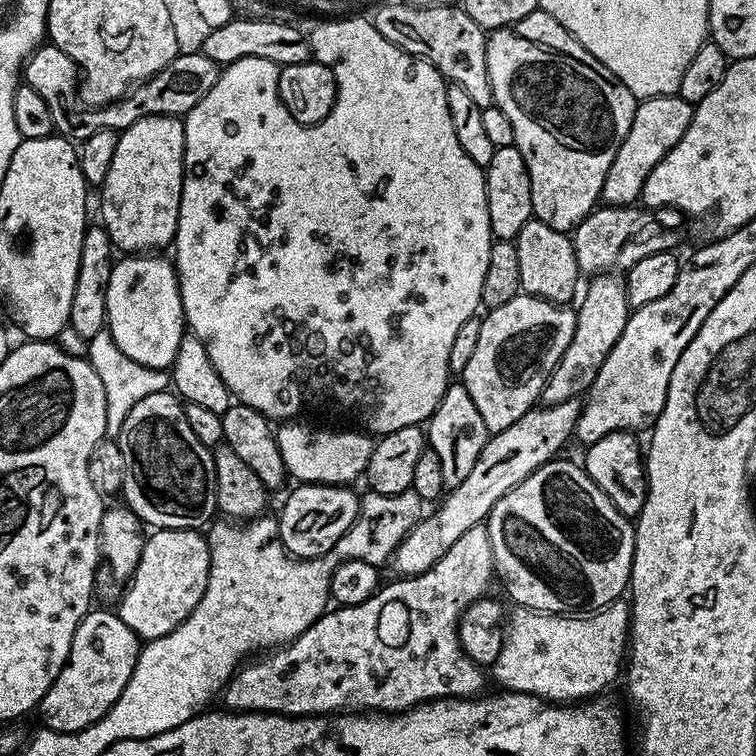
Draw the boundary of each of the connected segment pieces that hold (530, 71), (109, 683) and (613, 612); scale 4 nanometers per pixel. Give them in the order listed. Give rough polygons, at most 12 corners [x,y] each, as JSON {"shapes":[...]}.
{"shapes":[[[539,10],[491,29],[533,217],[571,233],[636,96]],[[89,610],[38,713],[81,732],[118,702],[142,647]],[[623,599],[591,614],[517,607],[501,689],[596,698],[626,656]]]}

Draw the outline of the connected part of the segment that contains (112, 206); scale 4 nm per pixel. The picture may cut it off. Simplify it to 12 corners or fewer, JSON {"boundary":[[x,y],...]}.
{"boundary":[[184,122],[124,129],[99,185],[113,249],[176,238]]}

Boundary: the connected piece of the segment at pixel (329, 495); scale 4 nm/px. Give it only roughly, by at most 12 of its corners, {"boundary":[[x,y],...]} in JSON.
{"boundary":[[301,484],[278,511],[289,556],[324,556],[358,518],[342,484]]}

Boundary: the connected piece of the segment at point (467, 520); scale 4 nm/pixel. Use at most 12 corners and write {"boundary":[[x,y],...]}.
{"boundary":[[579,399],[534,406],[491,433],[465,480],[417,520],[400,578],[487,521],[494,502],[573,439]]}

